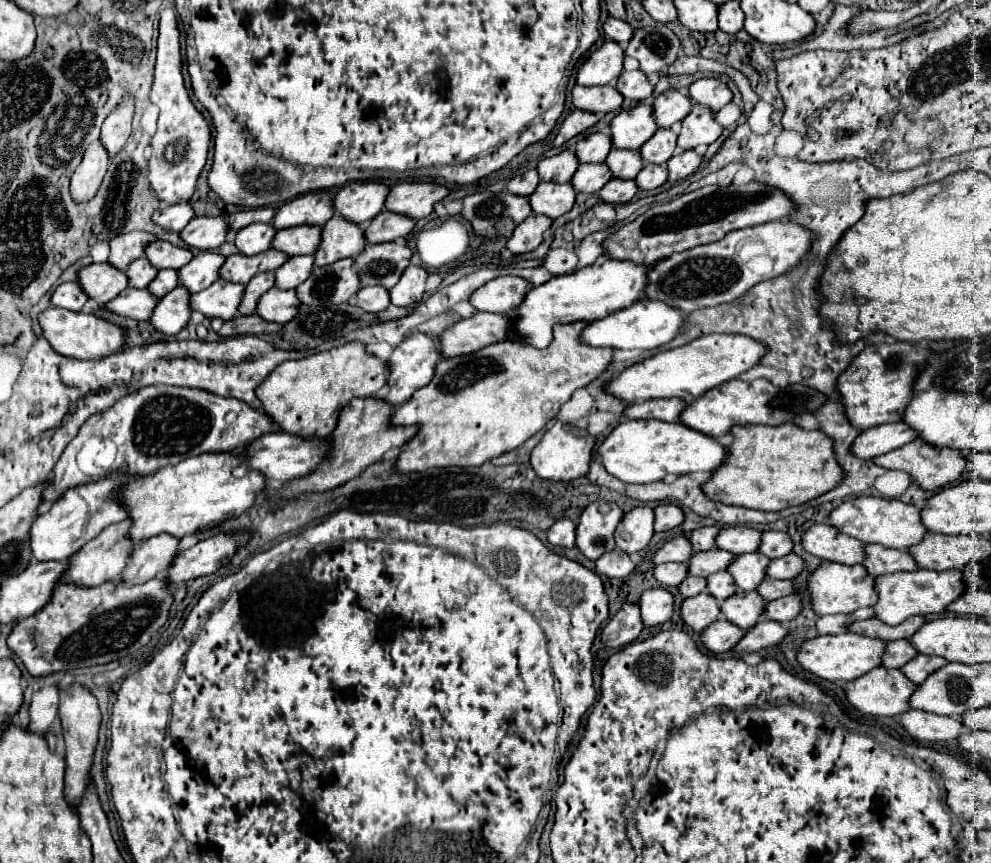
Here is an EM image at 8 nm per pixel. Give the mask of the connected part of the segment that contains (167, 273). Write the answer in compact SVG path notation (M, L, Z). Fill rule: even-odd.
M161 269L159 275L149 283L149 291L155 295L155 297L165 297L165 293L169 293L171 289L175 289L179 283L177 283L177 271L175 269Z

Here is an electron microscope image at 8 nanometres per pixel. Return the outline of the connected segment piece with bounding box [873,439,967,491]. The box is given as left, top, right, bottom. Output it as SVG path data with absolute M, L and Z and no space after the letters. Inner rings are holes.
M915 439L915 441L899 447L899 449L893 449L885 455L879 455L877 459L873 459L873 463L879 467L891 469L891 471L907 473L911 477L911 481L923 491L937 491L937 489L943 489L945 485L949 485L951 481L959 479L961 471L967 465L967 459L955 449L935 449L927 443L923 443L921 439Z

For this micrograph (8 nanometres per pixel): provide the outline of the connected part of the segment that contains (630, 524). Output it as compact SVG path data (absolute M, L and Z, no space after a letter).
M635 507L623 515L615 533L615 543L625 553L639 553L651 543L653 533L653 509Z

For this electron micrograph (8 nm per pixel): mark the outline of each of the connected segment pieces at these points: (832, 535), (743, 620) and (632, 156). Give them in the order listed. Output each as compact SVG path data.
M827 523L813 525L803 535L803 547L811 555L817 555L825 561L843 563L843 565L853 565L853 563L857 565L861 563L861 557L865 557L861 553L863 549L861 541L853 537L845 537L845 533L839 533L837 529L833 529L833 525L827 525Z
M737 591L733 597L721 603L721 613L725 615L727 621L743 629L751 629L763 617L761 605L765 605L765 599L757 597L757 591L749 591L749 593Z
M611 149L605 163L613 171L613 177L623 177L623 179L635 179L637 173L643 169L641 153L631 149Z

